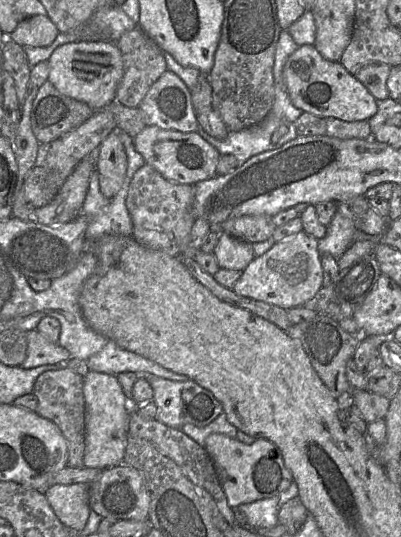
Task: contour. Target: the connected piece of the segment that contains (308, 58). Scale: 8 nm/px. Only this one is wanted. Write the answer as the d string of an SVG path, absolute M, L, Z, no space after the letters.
M313 44L298 46L283 68L283 80L293 105L303 112L344 121L368 120L378 112L377 100L340 62L325 59Z

